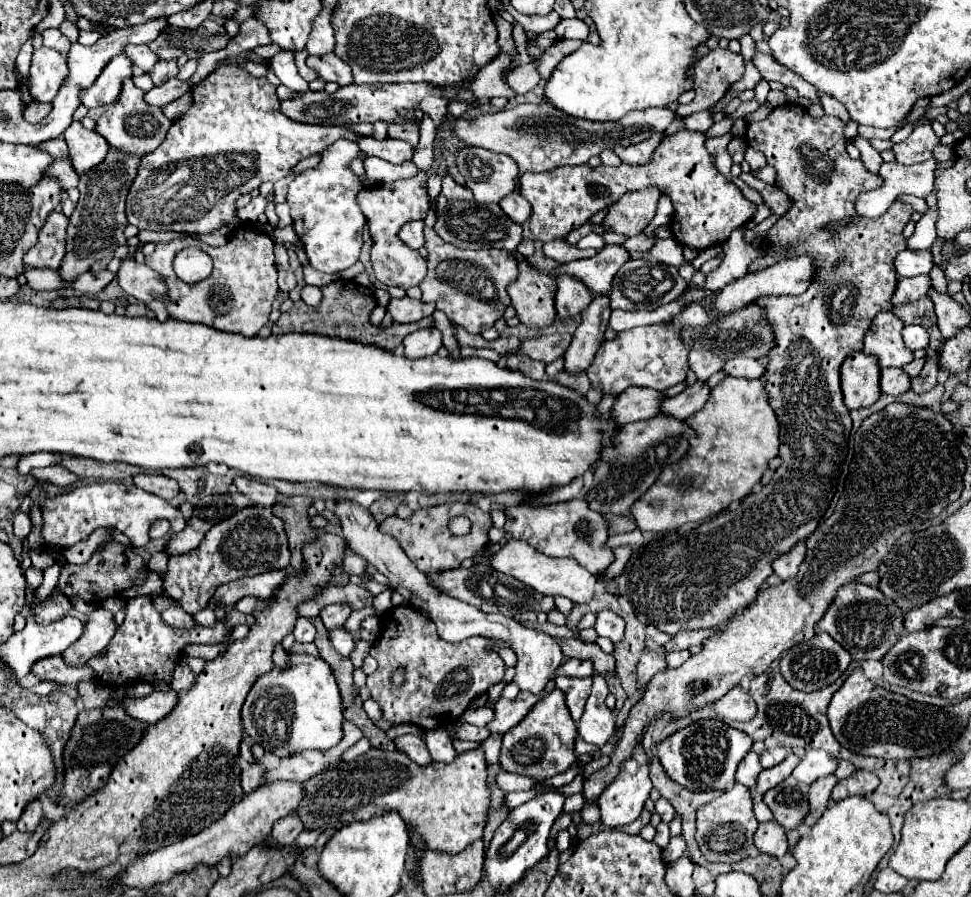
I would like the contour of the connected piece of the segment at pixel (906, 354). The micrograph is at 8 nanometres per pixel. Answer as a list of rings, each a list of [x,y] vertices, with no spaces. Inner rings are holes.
[[[879,313],[865,335],[863,353],[875,355],[879,367],[903,367],[913,361],[913,353],[905,347],[901,339],[901,325],[905,325],[897,315]]]

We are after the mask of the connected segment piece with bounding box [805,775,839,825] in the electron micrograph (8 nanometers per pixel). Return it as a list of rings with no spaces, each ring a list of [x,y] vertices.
[[[827,775],[823,779],[817,779],[815,783],[811,783],[809,789],[809,815],[805,817],[805,825],[815,825],[819,821],[819,817],[825,813],[825,809],[829,807],[831,801],[831,789],[835,787],[839,779],[835,775]]]

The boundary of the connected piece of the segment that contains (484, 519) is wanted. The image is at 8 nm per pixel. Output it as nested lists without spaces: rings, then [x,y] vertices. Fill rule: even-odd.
[[[443,503],[443,505],[433,505],[415,511],[409,519],[399,519],[397,515],[387,517],[383,523],[379,523],[379,531],[395,537],[401,545],[401,549],[407,553],[409,559],[417,565],[421,573],[441,573],[447,569],[457,569],[461,563],[469,557],[475,557],[485,551],[489,539],[487,539],[487,529],[491,527],[491,515],[475,503]],[[453,517],[467,517],[471,521],[471,531],[467,535],[453,535],[449,531],[449,521]]]

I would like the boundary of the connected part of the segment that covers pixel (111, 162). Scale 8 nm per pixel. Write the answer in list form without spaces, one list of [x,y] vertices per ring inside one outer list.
[[[109,149],[105,161],[99,167],[79,177],[77,189],[81,191],[81,197],[77,201],[73,215],[69,217],[67,253],[59,267],[59,275],[63,281],[69,283],[77,279],[81,273],[89,271],[93,263],[113,255],[113,251],[119,245],[125,245],[125,235],[123,235],[123,229],[127,227],[125,197],[131,181],[137,175],[137,167],[139,167],[137,155],[125,155],[117,149]]]

